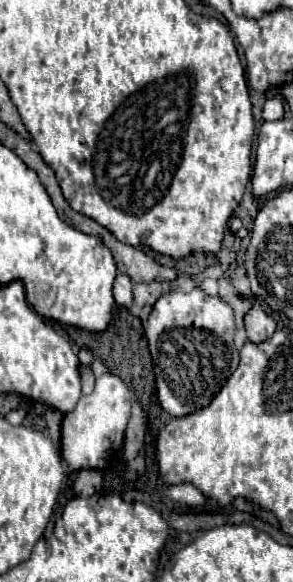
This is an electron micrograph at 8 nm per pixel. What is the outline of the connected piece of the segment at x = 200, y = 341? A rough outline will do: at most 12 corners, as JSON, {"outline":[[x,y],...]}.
{"outline":[[168,292],[146,338],[160,406],[186,416],[232,374],[234,312]]}

